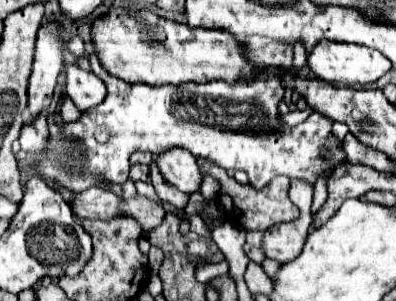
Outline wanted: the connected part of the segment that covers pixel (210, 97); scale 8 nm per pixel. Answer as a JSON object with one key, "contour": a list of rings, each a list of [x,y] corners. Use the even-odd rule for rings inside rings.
{"contour":[[[73,37],[67,43],[66,49],[79,58],[87,56],[90,60],[91,71],[95,72],[107,87],[105,100],[83,112],[79,120],[75,122],[63,122],[61,132],[71,132],[71,128],[83,128],[81,138],[67,136],[55,136],[53,128],[47,138],[49,156],[53,160],[41,160],[35,164],[35,170],[39,176],[53,180],[57,186],[65,188],[67,192],[79,194],[91,186],[111,190],[113,184],[123,184],[129,178],[129,156],[135,150],[147,150],[153,154],[159,154],[161,150],[167,150],[171,146],[181,146],[189,150],[197,158],[207,158],[219,164],[225,170],[245,170],[249,174],[249,184],[255,188],[263,188],[275,174],[283,174],[287,178],[301,178],[307,182],[315,182],[317,174],[333,170],[339,162],[345,160],[345,152],[341,148],[341,142],[331,134],[331,120],[323,118],[319,112],[311,112],[307,122],[301,122],[299,126],[281,126],[277,122],[277,102],[283,98],[283,86],[269,78],[265,80],[251,80],[251,82],[235,82],[227,84],[221,80],[205,82],[205,84],[183,84],[183,86],[147,86],[147,84],[129,84],[109,74],[100,64],[95,54],[85,51],[84,43],[80,37]],[[97,136],[105,136],[105,140],[99,140]]]}

